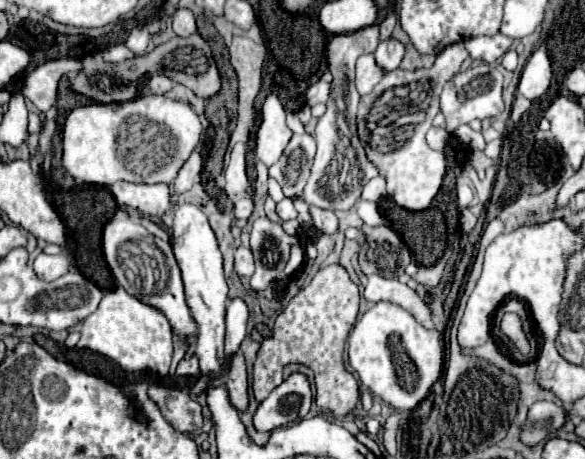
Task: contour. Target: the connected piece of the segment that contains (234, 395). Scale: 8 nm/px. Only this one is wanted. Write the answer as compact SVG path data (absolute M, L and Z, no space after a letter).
M242 353L234 355L234 361L230 361L230 373L226 375L226 389L232 407L238 413L244 413L248 409L248 381L246 381L246 365Z

